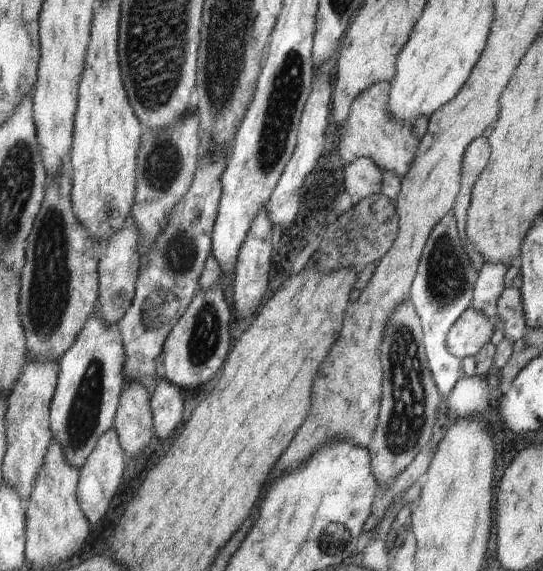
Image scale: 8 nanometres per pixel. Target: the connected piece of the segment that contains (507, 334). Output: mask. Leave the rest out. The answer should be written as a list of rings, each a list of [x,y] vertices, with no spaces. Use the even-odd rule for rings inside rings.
[[[504,288],[496,304],[497,316],[502,320],[504,339],[514,343],[526,333],[527,325],[519,289]]]

